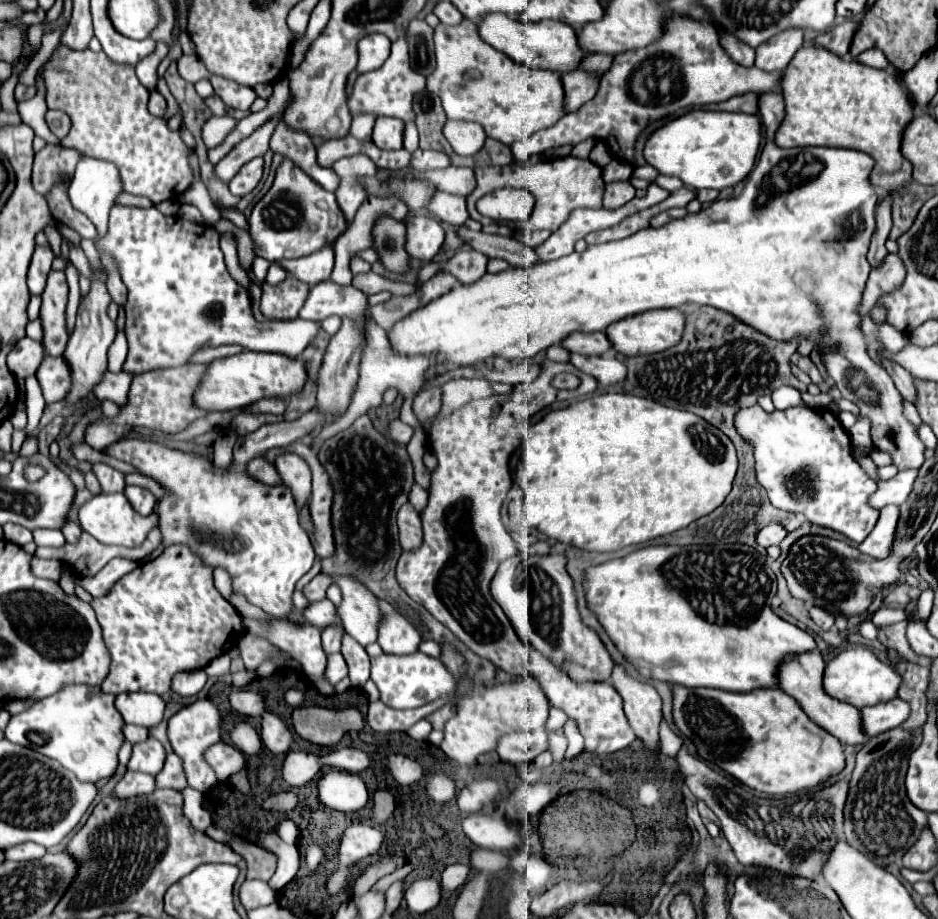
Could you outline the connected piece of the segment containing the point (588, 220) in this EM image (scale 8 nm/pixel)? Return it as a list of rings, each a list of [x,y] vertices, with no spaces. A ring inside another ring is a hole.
[[[651,184],[645,198],[633,198],[631,202],[627,202],[625,206],[621,206],[621,208],[617,208],[617,210],[605,210],[605,208],[597,208],[597,210],[593,210],[593,208],[577,208],[577,210],[573,210],[573,212],[569,214],[569,218],[559,226],[557,232],[553,232],[541,246],[535,248],[535,252],[539,252],[539,258],[543,258],[543,262],[547,262],[547,260],[557,260],[557,258],[561,258],[561,256],[567,256],[567,254],[573,252],[575,242],[581,240],[581,238],[585,238],[589,232],[611,228],[611,226],[619,224],[623,218],[627,218],[627,216],[631,216],[631,214],[635,214],[635,212],[641,212],[641,210],[645,210],[645,208],[651,208],[651,206],[659,204],[659,202],[665,200],[667,196],[669,196],[667,190],[659,188],[657,184]]]

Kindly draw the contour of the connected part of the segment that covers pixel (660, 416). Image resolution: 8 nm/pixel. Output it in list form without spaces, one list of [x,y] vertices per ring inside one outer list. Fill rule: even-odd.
[[[601,394],[601,396],[593,396],[587,400],[575,402],[567,408],[553,410],[543,420],[539,420],[537,424],[533,424],[529,428],[527,438],[525,438],[525,446],[523,446],[523,458],[517,468],[517,484],[525,492],[523,510],[525,510],[527,522],[533,528],[537,528],[539,532],[543,532],[545,536],[549,536],[553,540],[559,540],[565,544],[573,542],[573,546],[577,546],[581,550],[613,552],[613,550],[619,550],[625,546],[641,544],[641,542],[677,532],[681,528],[687,528],[691,522],[699,520],[701,516],[711,514],[731,492],[735,472],[737,472],[737,454],[735,454],[733,442],[721,430],[717,430],[715,426],[705,422],[703,418],[699,418],[691,412],[661,406],[659,402],[653,402],[647,398],[635,398],[629,394]]]

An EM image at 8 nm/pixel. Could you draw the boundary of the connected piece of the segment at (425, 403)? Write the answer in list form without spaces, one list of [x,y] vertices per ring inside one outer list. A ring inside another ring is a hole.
[[[429,386],[427,390],[419,392],[413,400],[413,412],[421,424],[433,418],[439,412],[439,408],[441,408],[441,388]]]

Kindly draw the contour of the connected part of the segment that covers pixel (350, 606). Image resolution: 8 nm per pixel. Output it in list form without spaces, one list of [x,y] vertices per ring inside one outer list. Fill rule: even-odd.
[[[343,574],[329,576],[343,592],[343,602],[339,604],[339,618],[345,632],[353,636],[361,646],[373,644],[377,640],[381,620],[379,598],[357,578],[347,578]]]

